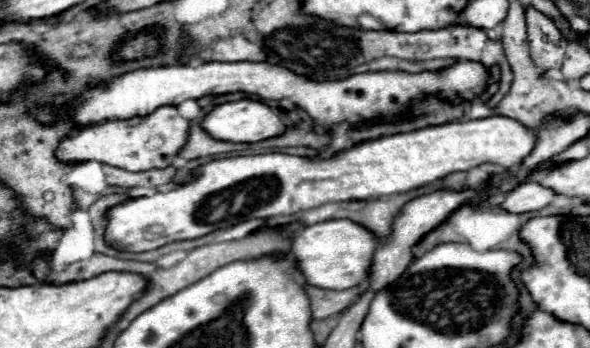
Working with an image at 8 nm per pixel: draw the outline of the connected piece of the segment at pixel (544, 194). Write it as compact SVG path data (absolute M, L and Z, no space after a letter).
M528 180L528 182L518 184L510 194L506 194L502 208L506 208L506 212L514 212L514 214L538 212L544 206L548 206L554 196L556 194L550 188L544 188L538 182Z

